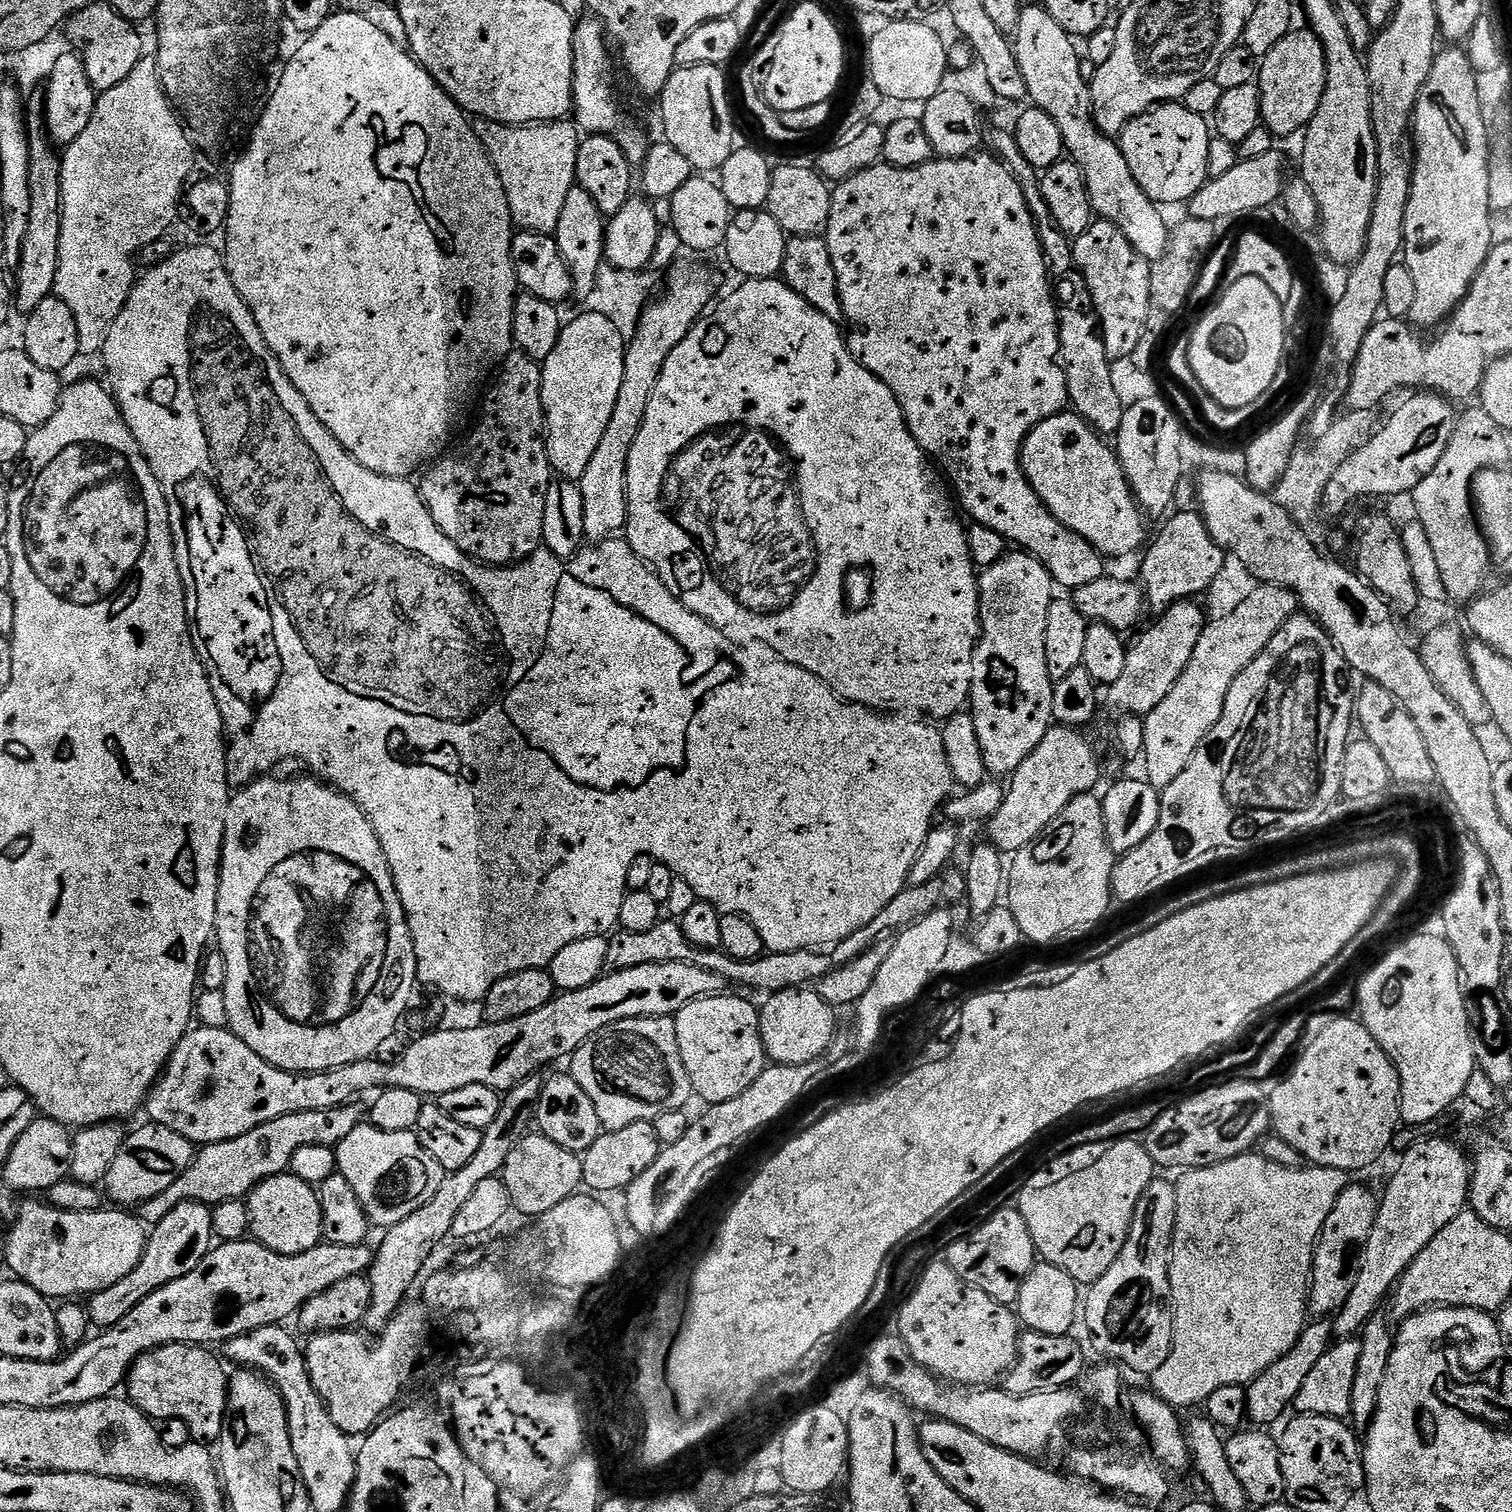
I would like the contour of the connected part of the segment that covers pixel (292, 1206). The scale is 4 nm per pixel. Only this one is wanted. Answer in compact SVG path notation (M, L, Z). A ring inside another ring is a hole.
M291 1174L266 1178L246 1197L246 1203L251 1235L278 1254L302 1254L324 1240L320 1193L313 1185L302 1182L302 1178Z

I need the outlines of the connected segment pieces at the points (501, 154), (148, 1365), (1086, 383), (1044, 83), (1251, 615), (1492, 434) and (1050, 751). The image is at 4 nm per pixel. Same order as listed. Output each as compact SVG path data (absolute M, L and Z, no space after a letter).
M571 119L550 120L539 124L499 124L493 120L472 120L472 129L478 134L488 157L502 178L502 190L506 190L506 202L510 206L513 225L517 229L538 234L553 235L558 230L558 218L562 218L562 206L572 188L577 187L576 163L582 132Z
M166 1344L163 1348L154 1348L145 1352L134 1361L127 1377L127 1395L137 1408L142 1409L149 1418L156 1422L181 1420L188 1424L193 1437L200 1442L219 1441L224 1429L224 1415L228 1413L229 1373L224 1373L215 1351L195 1344Z
M1061 307L1057 311L1060 360L1067 378L1068 396L1077 415L1083 417L1101 435L1114 436L1121 425L1125 407L1118 399L1111 376L1111 360L1099 335L1093 313L1079 307Z
M1021 7L1020 17L1014 29L1014 47L1018 70L1022 70L1022 78L1026 78L1028 100L1035 107L1046 110L1050 118L1054 118L1054 123L1062 133L1065 153L1080 167L1086 178L1086 188L1090 194L1093 213L1099 219L1114 222L1114 226L1118 226L1122 234L1130 238L1130 246L1134 246L1138 254L1142 254L1150 262L1157 260L1162 258L1162 254L1166 254L1168 249L1170 224L1164 221L1164 216L1160 213L1163 211L1144 193L1142 186L1134 182L1134 174L1130 174L1130 166L1126 166L1126 158L1122 154L1119 143L1097 126L1096 116L1092 112L1094 110L1092 86L1082 82L1082 70L1080 69L1082 56L1081 53L1076 53L1076 44L1077 41L1069 36L1066 30L1062 30L1062 26L1054 22L1054 18L1050 18L1050 14L1044 7Z
M1260 582L1254 594L1241 602L1226 618L1218 618L1205 623L1202 638L1194 646L1194 654L1186 670L1174 682L1174 690L1158 702L1153 712L1144 717L1146 726L1146 746L1142 757L1143 775L1149 784L1157 790L1163 790L1186 770L1194 750L1214 730L1218 718L1222 718L1222 706L1226 706L1226 694L1234 686L1234 678L1266 650L1270 638L1282 630L1282 626L1291 616L1297 615L1296 594L1281 584Z
M1473 406L1461 415L1456 429L1446 446L1446 454L1438 458L1438 466L1418 482L1410 494L1416 503L1416 516L1424 527L1436 572L1440 575L1443 595L1449 600L1454 596L1469 596L1471 601L1485 591L1484 579L1488 576L1488 564L1493 563L1488 540L1480 530L1480 522L1472 499L1472 479L1482 470L1507 465L1508 440L1503 428L1486 414L1486 410Z
M1075 727L1049 728L1042 742L1034 746L1030 758L1026 758L1026 762L1022 762L1022 766L1018 766L1018 770L1011 773L1006 784L1002 807L998 810L998 814L994 814L986 822L987 839L995 844L999 852L1014 854L1022 850L1030 842L1034 842L1034 838L1038 838L1038 834L1042 834L1042 830L1046 830L1046 826L1050 826L1050 822L1054 822L1054 818L1058 818L1058 814L1062 814L1062 810L1066 810L1066 806L1070 806L1074 798L1087 796L1095 789L1092 787L1100 780L1100 760L1096 757L1095 746L1083 734L1083 731Z

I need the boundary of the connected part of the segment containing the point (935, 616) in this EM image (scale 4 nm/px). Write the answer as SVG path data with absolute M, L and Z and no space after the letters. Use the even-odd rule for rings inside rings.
M745 279L740 283L744 284L738 285L721 302L720 308L713 307L692 327L690 334L686 334L686 338L682 338L682 342L678 342L678 346L672 351L670 358L666 358L666 366L662 366L662 374L658 378L658 386L654 386L654 394L650 394L650 406L646 406L646 418L642 422L642 430L638 430L638 438L634 438L634 447L630 450L630 462L628 463L628 523L626 525L628 545L632 547L634 554L638 554L640 560L654 569L661 582L674 592L688 609L694 614L698 614L706 622L710 622L712 627L717 628L723 634L725 641L735 642L741 646L768 645L789 664L802 666L802 670L822 678L822 682L826 682L826 686L830 686L830 690L834 690L840 699L847 700L849 704L861 704L863 708L873 710L907 710L909 713L923 714L933 721L943 722L969 703L972 694L972 675L974 674L972 665L974 650L976 642L980 638L978 569L972 563L965 525L960 525L960 520L956 517L957 509L954 507L953 497L952 500L948 497L949 489L946 487L941 473L937 469L937 473L932 469L934 464L928 453L921 450L918 442L910 434L900 399L893 394L890 386L883 384L873 372L866 370L866 366L862 366L852 357L845 333L843 331L840 333L841 325L837 321L826 318L826 314L822 314L822 310L814 310L814 306L810 306L810 302L806 302L806 298L798 295L790 285L784 283L783 279Z

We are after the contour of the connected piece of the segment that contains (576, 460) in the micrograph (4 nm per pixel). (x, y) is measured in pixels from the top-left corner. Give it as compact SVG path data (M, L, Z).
M585 310L580 314L561 327L558 346L542 361L548 460L557 477L574 481L579 481L594 450L598 450L610 414L614 414L614 402L618 402L618 390L622 390L626 347L618 326L610 319Z

